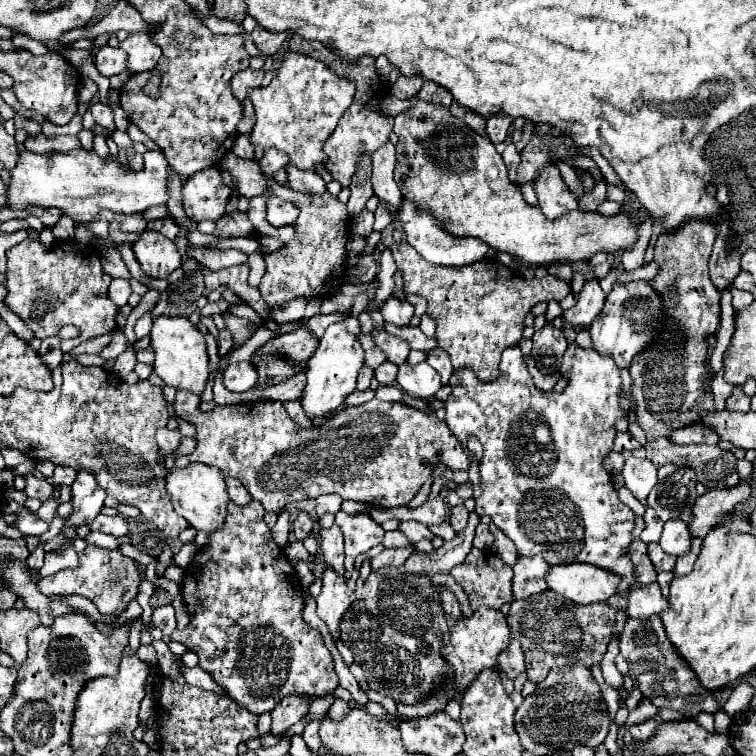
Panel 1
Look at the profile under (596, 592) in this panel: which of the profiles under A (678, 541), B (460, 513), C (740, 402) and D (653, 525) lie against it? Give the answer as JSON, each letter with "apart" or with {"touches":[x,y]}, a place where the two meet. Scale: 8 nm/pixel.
{"A":"apart","B":"apart","C":"apart","D":"apart"}

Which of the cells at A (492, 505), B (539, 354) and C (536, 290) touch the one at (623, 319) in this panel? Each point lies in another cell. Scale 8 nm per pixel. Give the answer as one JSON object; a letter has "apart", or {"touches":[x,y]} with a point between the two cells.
{"A":{"touches":[607,354]},"B":"apart","C":"apart"}

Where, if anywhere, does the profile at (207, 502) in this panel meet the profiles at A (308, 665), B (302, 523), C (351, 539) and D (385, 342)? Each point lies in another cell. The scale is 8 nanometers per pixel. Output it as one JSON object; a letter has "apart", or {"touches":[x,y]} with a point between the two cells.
{"A":{"touches":[224,518]},"B":"apart","C":"apart","D":"apart"}

